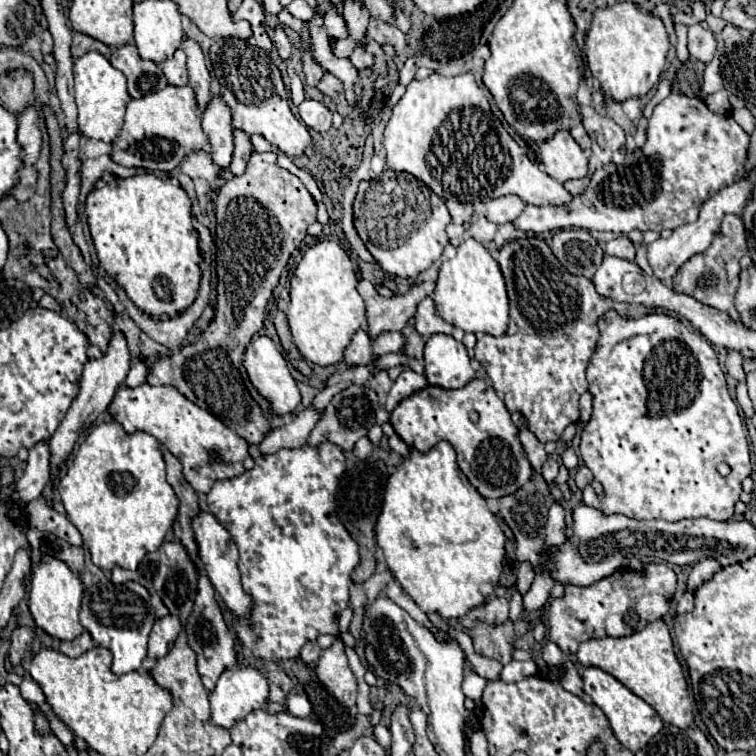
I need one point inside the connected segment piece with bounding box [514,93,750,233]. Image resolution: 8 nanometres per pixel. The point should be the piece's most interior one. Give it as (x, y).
(690, 153)

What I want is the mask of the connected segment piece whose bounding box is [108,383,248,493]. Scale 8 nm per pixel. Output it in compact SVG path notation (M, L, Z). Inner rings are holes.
M142 383L136 389L118 387L108 411L122 423L126 433L146 431L156 437L180 463L186 481L196 493L208 493L216 481L244 473L242 461L248 457L248 443L218 417L188 401L178 389Z

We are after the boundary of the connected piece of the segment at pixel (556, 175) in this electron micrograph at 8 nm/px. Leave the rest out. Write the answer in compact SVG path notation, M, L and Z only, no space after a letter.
M564 129L556 131L554 137L540 141L538 151L540 151L540 161L544 165L544 171L560 183L568 179L582 179L588 173L586 153Z

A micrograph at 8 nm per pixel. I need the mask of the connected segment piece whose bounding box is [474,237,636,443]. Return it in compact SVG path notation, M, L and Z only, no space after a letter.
M520 237L520 239L508 241L498 251L496 261L502 269L506 289L508 289L510 327L502 337L478 335L474 355L486 369L486 375L490 377L492 387L496 389L498 397L504 401L506 409L510 413L522 413L528 421L528 429L542 443L558 441L562 431L570 423L576 423L580 417L578 399L584 391L588 391L586 367L598 341L598 327L596 327L598 317L608 309L616 309L622 317L630 319L630 317L636 317L636 305L612 301L596 291L596 287L592 285L592 279L568 273L564 265L556 259L556 255L550 251L546 241L538 237Z

